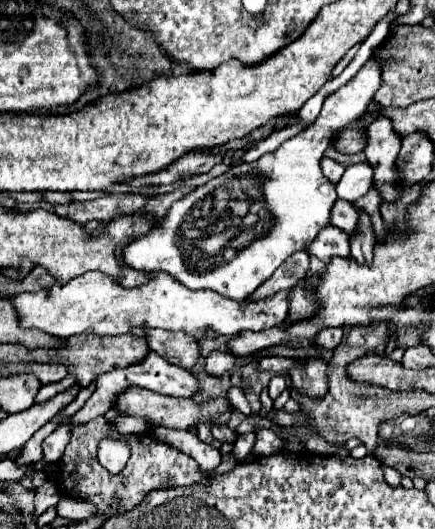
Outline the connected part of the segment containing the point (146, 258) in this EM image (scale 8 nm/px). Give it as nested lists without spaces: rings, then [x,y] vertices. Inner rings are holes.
[[[378,54],[372,56],[346,86],[324,100],[320,116],[298,136],[286,140],[278,150],[264,154],[256,162],[234,164],[230,172],[212,178],[176,202],[160,222],[160,228],[126,246],[126,264],[136,270],[168,272],[190,290],[214,290],[234,300],[244,300],[252,294],[290,254],[306,250],[318,230],[330,222],[330,208],[336,202],[336,186],[322,174],[320,158],[338,130],[358,122],[358,118],[368,112],[374,92],[380,88],[384,64],[386,58]],[[244,174],[258,174],[264,180],[262,192],[270,214],[258,214],[254,224],[244,224],[244,216],[236,214],[232,200],[226,200],[224,204],[210,208],[208,216],[202,216],[200,206],[204,198],[212,196],[224,180]],[[300,182],[310,182],[310,186]]]

